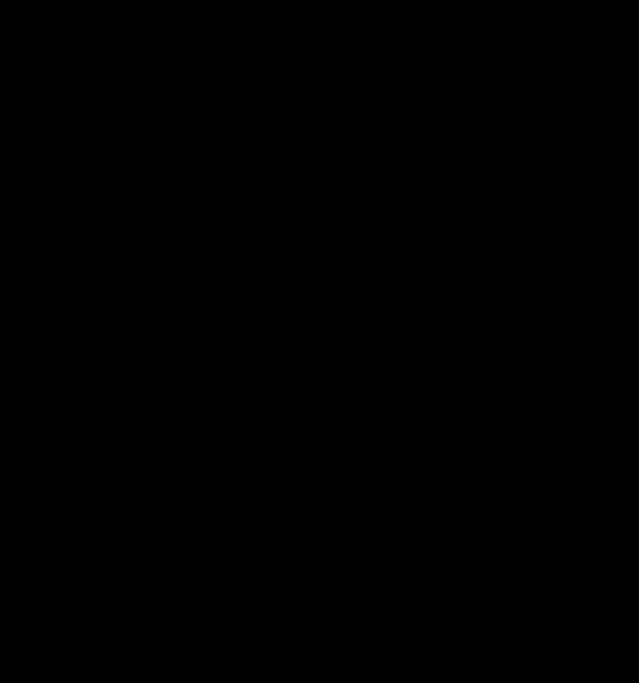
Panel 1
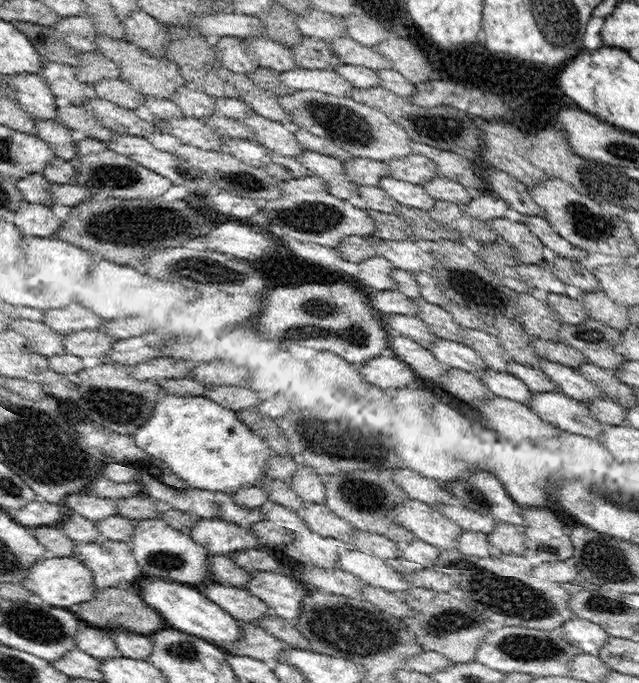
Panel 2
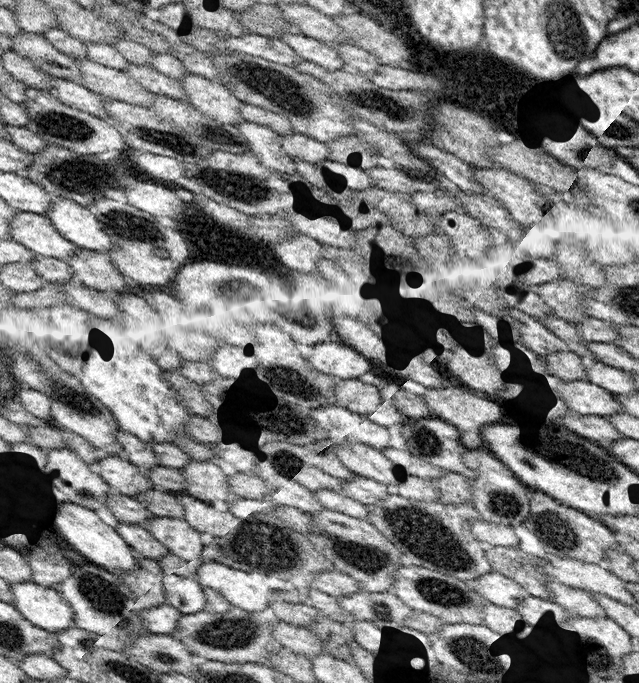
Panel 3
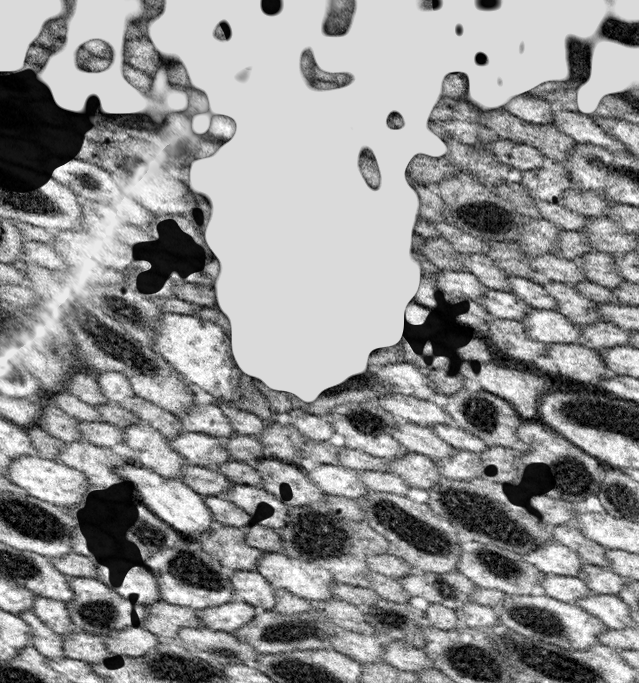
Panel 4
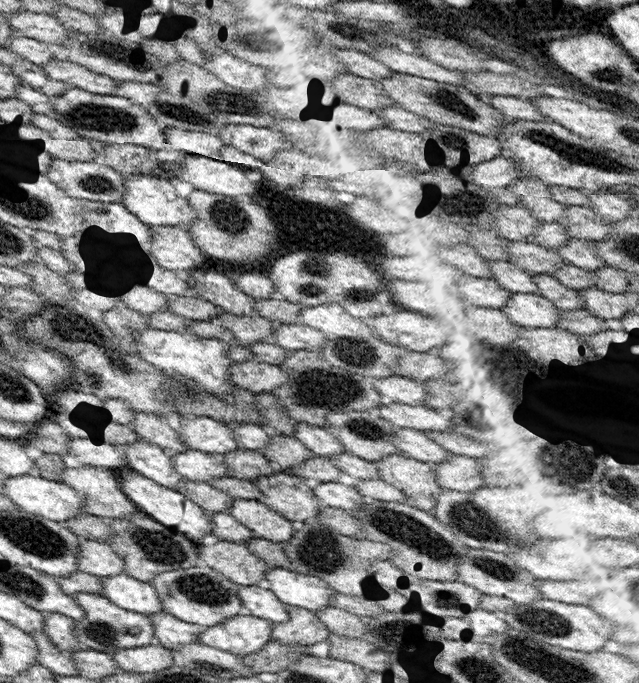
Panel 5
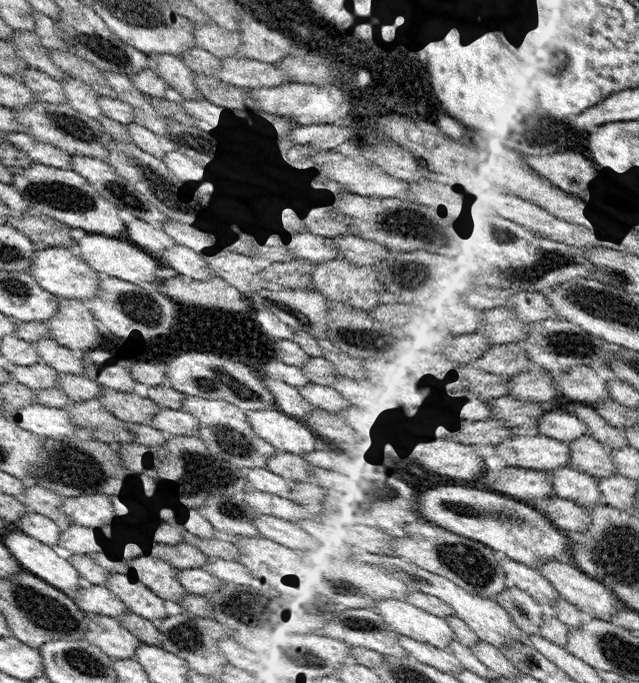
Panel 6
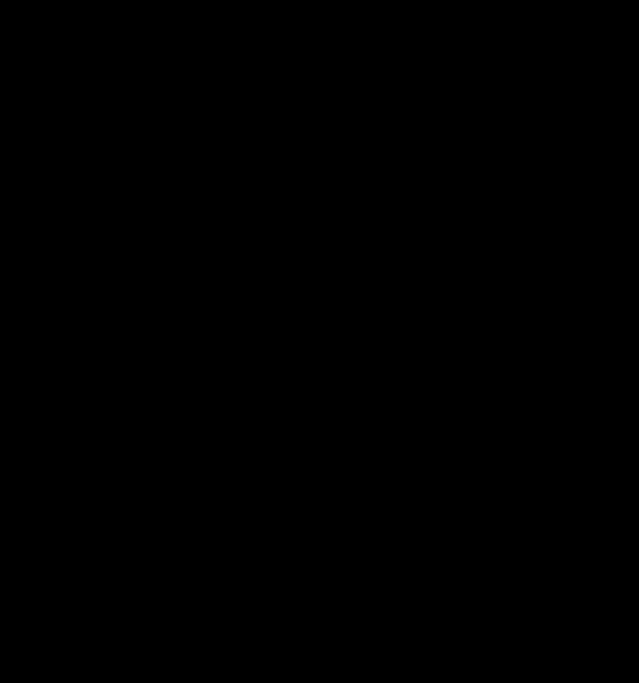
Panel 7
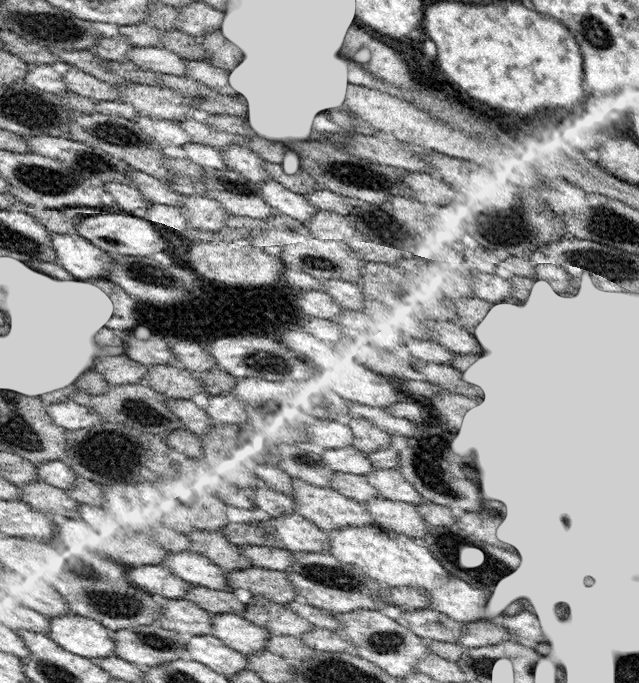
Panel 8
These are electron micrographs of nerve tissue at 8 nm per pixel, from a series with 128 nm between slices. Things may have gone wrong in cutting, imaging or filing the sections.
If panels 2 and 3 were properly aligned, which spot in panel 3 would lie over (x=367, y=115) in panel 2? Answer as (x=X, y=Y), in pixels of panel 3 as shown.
(x=334, y=94)

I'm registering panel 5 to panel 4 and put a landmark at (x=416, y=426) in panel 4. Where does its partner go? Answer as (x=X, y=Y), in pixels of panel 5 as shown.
(x=431, y=438)

